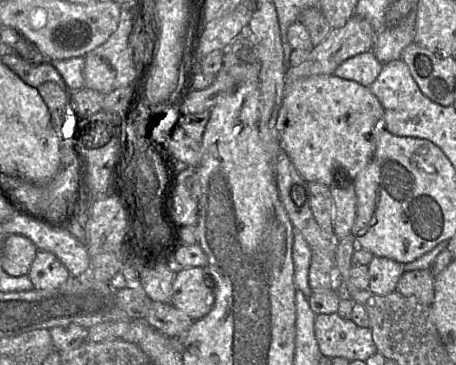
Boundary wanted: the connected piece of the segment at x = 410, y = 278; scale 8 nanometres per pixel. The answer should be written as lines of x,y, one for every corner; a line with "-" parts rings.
430,269
403,272
396,291
431,306
434,301
434,276

